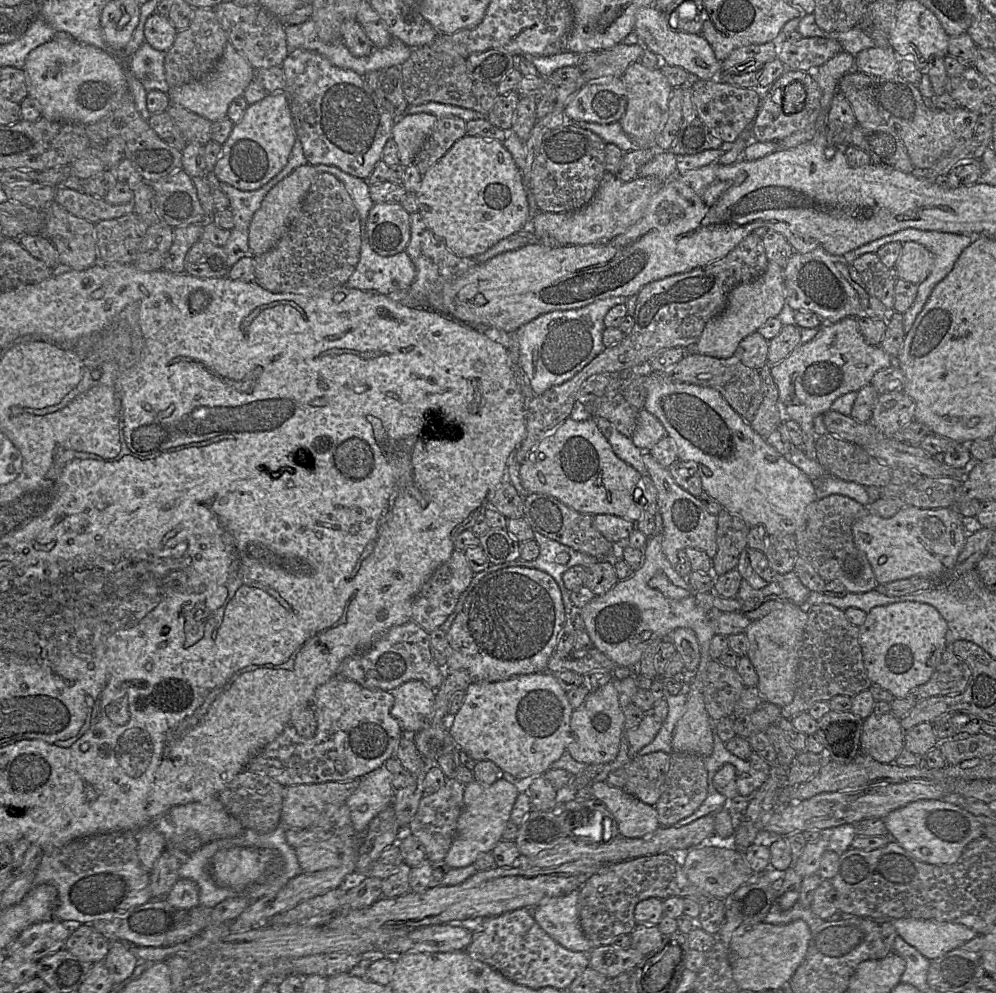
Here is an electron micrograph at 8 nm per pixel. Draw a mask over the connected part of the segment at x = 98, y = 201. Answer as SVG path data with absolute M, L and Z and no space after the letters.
M58 186L54 202L65 208L71 214L86 219L93 224L103 220L119 218L134 212L133 200L129 203L113 205L104 198L76 191L64 186Z

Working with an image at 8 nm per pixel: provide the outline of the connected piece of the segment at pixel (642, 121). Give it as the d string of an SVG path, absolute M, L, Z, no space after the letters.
M641 61L631 64L621 77L628 93L626 112L619 121L629 139L639 148L656 148L657 136L666 121L673 87L661 69L649 69Z

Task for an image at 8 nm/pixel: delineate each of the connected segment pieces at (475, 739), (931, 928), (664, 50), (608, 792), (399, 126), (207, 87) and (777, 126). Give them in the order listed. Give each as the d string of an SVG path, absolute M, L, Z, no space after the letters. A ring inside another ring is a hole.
M549 671L538 672L508 680L470 684L465 690L464 703L448 730L456 746L476 762L493 761L503 770L504 775L510 775L515 780L523 780L543 775L551 768L552 763L561 758L571 741L573 711L567 692L560 686L556 675Z
M904 918L876 921L879 924L891 921L898 935L929 960L959 948L978 936L975 930L959 923Z
M654 6L644 7L637 11L634 25L640 43L658 55L664 64L679 66L694 75L697 79L714 80L721 74L721 61L717 60L708 41L701 35L673 30L665 14Z
M606 781L594 782L591 789L594 797L605 804L616 820L619 837L642 838L660 827L655 806L643 803Z
M428 113L408 114L396 119L392 138L397 144L399 164L404 167L414 164L417 153L432 132L437 119Z
M227 42L215 68L206 78L186 83L172 89L169 87L168 95L170 103L179 104L211 122L221 120L227 117L231 102L235 98L243 96L245 89L254 80L254 75L255 69L230 42Z
M786 70L768 88L761 91L761 102L758 112L750 127L750 133L753 141L768 142L781 140L795 132L805 129L809 125L813 125L821 113L821 92L818 84L812 77L812 72ZM794 82L802 84L806 91L805 106L798 113L785 114L782 109L784 90L789 84Z

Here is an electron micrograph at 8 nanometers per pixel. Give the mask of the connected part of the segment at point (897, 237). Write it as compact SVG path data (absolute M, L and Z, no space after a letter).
M906 228L900 230L894 234L883 236L879 239L876 239L870 243L867 243L851 252L844 254L843 256L851 264L851 262L858 256L866 254L869 252L877 252L880 247L890 242L909 242L914 241L922 244L927 250L929 250L934 255L934 264L929 276L918 286L918 292L916 299L912 306L903 313L904 320L904 332L905 334L910 331L915 322L918 314L923 309L923 306L927 302L933 288L941 280L943 280L953 269L957 259L959 258L962 251L967 248L974 240L975 236L979 235L962 235L951 232L942 232L942 231L930 231L930 230L918 230L915 228Z

